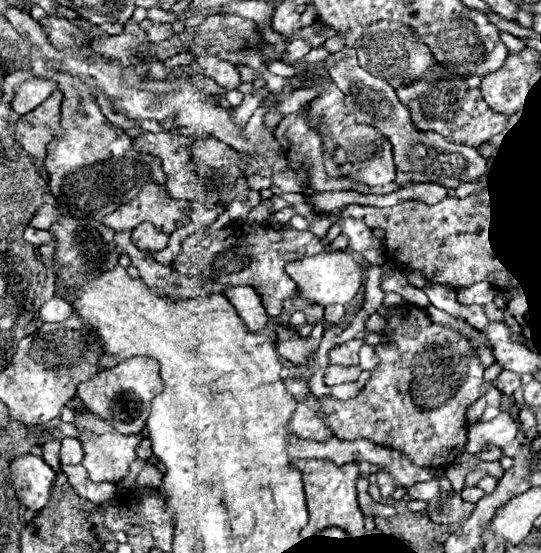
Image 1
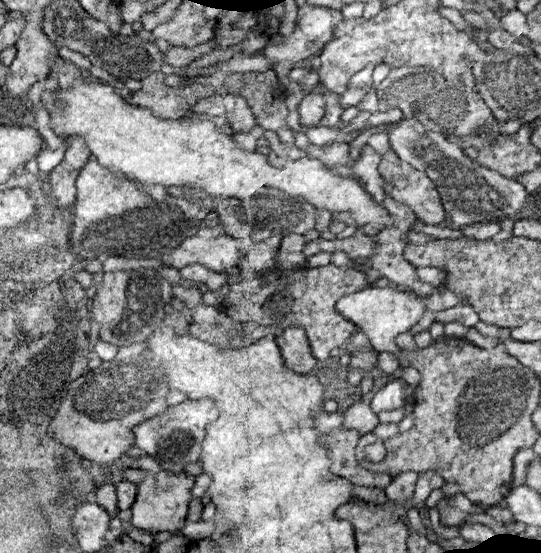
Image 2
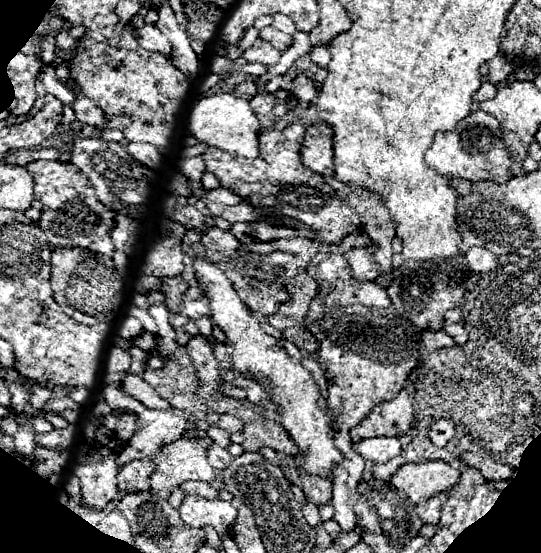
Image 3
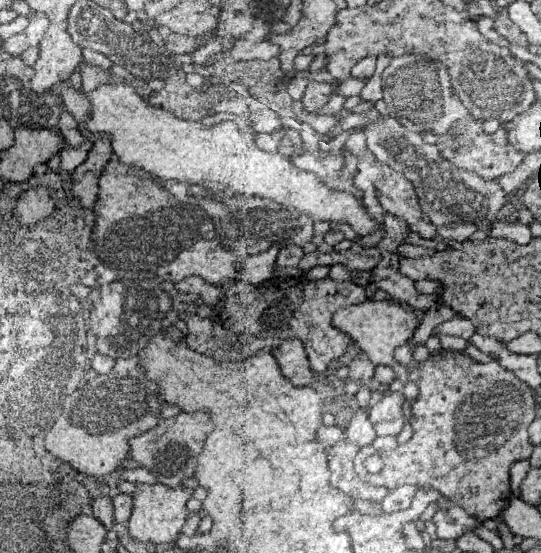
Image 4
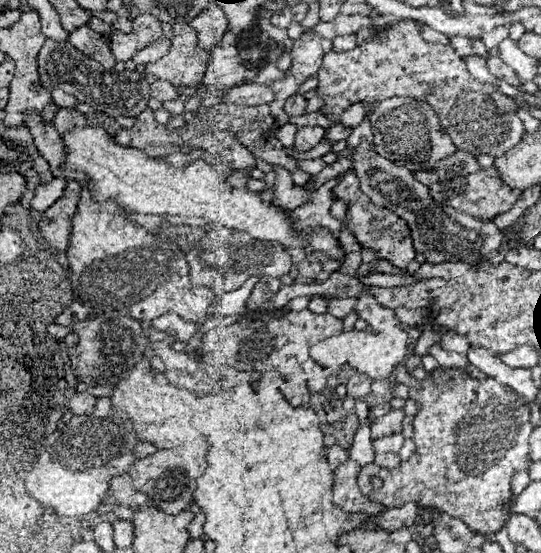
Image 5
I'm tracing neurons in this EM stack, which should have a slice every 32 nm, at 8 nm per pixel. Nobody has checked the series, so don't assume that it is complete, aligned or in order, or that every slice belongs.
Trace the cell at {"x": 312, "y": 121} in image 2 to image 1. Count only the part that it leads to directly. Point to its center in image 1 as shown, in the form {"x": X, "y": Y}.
{"x": 299, "y": 48}

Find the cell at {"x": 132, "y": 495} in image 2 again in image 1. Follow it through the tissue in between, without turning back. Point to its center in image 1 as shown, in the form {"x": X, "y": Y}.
{"x": 73, "y": 454}

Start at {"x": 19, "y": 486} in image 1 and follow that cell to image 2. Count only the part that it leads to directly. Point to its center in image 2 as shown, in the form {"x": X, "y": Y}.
{"x": 91, "y": 522}

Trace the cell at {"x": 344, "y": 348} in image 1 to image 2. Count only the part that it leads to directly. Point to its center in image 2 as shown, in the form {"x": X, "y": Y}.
{"x": 390, "y": 396}

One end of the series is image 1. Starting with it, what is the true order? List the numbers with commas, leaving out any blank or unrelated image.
1, 3, 5, 4, 2

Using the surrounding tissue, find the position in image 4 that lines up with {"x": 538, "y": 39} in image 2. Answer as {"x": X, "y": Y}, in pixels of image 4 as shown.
{"x": 515, "y": 40}

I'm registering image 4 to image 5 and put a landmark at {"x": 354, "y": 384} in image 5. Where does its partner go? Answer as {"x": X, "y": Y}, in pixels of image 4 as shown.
{"x": 358, "y": 366}

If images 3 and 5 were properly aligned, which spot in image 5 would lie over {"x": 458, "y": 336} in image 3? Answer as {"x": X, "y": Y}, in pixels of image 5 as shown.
{"x": 55, "y": 330}

